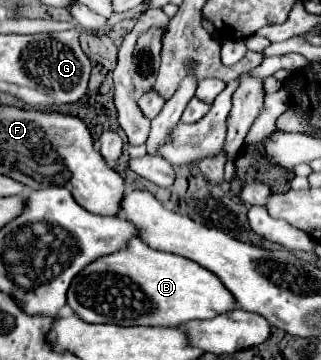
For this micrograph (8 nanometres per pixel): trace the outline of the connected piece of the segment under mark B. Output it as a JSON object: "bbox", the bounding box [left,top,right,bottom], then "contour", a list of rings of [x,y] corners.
{"bbox":[67,238,237,328],"contour":[[[133,238],[127,250],[97,258],[81,270],[69,286],[67,304],[89,324],[169,328],[179,328],[191,320],[209,320],[237,306],[231,292],[213,272],[189,258],[153,250],[139,238]]]}

